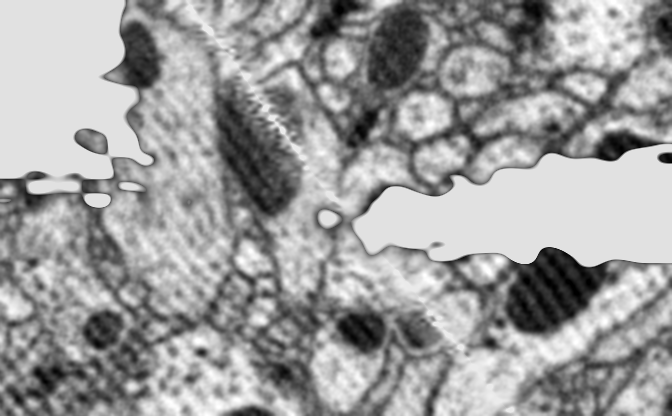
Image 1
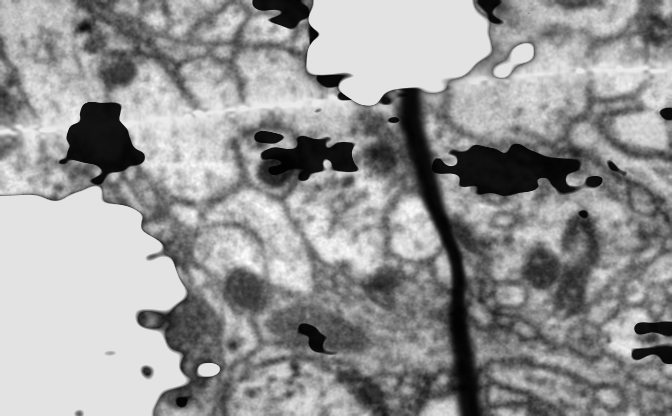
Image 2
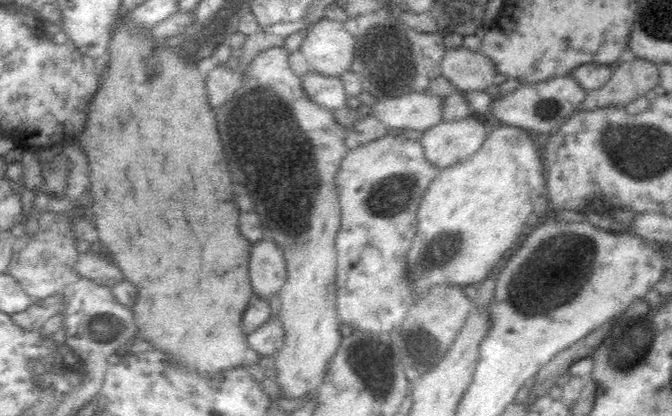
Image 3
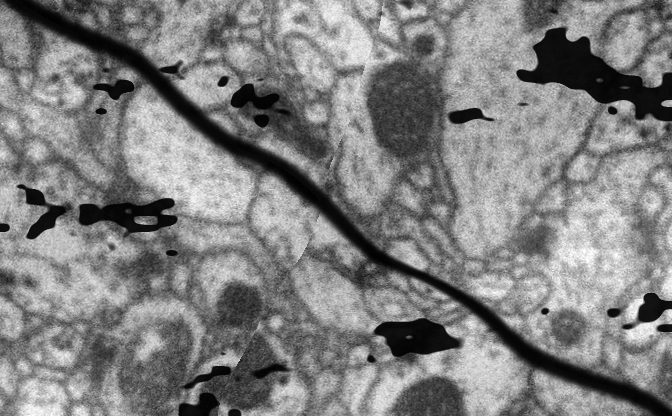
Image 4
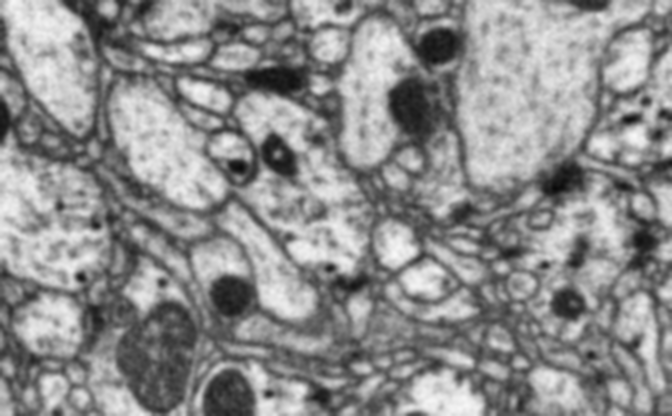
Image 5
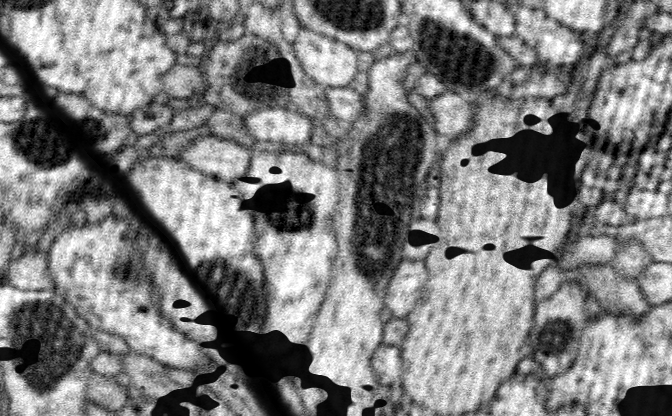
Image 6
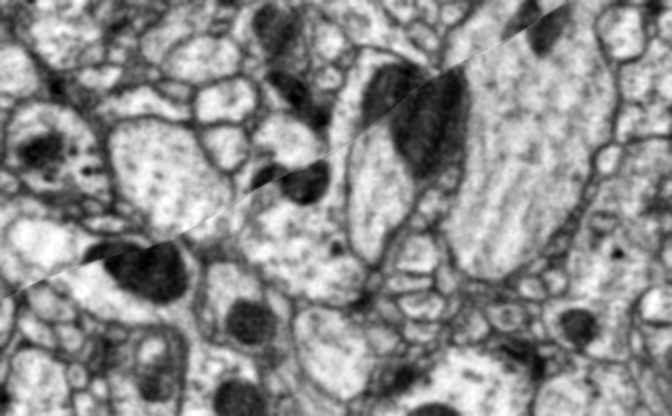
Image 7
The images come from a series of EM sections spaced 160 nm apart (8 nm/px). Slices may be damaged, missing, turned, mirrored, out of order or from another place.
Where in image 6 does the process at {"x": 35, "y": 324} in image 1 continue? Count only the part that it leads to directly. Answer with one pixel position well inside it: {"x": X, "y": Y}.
{"x": 618, "y": 295}

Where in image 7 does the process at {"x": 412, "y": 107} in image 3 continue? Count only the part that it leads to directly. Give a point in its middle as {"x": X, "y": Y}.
{"x": 230, "y": 101}

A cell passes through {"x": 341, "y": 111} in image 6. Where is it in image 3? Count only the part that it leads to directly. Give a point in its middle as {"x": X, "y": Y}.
{"x": 327, "y": 92}

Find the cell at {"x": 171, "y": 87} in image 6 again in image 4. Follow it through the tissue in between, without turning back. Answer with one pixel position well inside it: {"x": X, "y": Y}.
{"x": 207, "y": 87}

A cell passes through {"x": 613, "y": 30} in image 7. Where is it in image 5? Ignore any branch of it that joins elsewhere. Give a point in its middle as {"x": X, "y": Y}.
{"x": 628, "y": 61}

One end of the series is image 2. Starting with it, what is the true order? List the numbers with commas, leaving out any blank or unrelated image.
2, 5, 4, 7, 1, 3, 6

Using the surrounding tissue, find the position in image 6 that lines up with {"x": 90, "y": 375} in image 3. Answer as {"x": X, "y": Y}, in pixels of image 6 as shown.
{"x": 560, "y": 393}

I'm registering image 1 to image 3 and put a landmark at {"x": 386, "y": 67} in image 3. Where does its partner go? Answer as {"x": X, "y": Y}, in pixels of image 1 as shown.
{"x": 392, "y": 72}

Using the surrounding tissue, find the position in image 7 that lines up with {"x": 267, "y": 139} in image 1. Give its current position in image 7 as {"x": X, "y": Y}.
{"x": 420, "y": 127}

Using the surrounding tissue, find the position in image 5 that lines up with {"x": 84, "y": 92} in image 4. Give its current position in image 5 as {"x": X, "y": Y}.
{"x": 78, "y": 94}

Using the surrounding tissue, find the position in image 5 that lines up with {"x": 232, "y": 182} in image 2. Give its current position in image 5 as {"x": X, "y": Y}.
{"x": 207, "y": 178}

